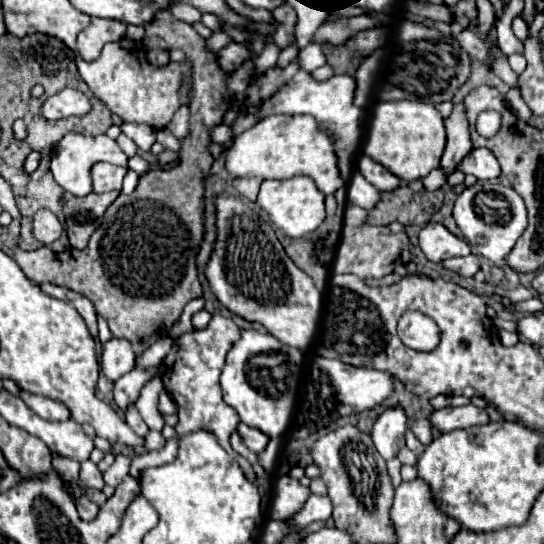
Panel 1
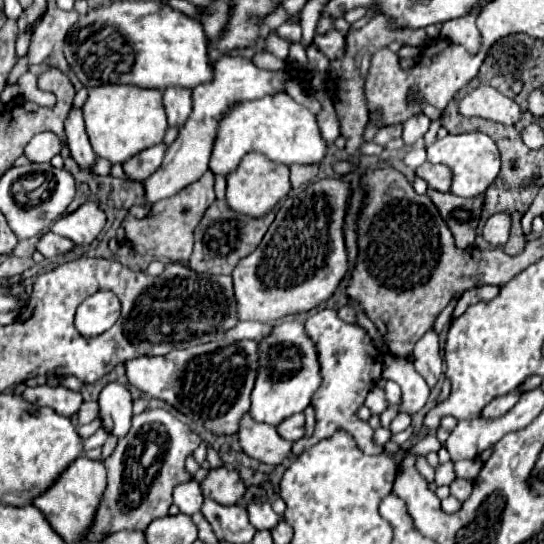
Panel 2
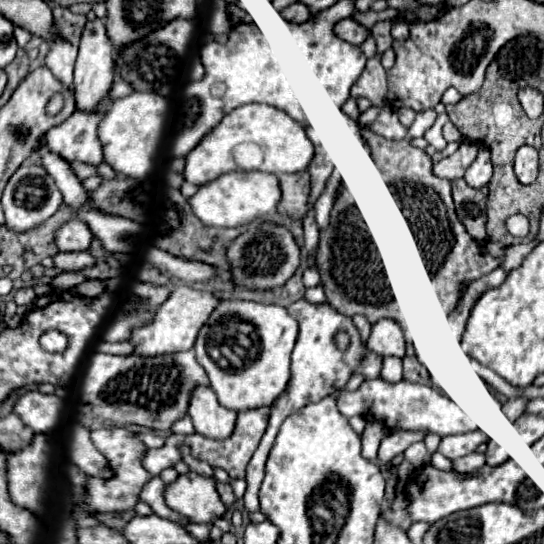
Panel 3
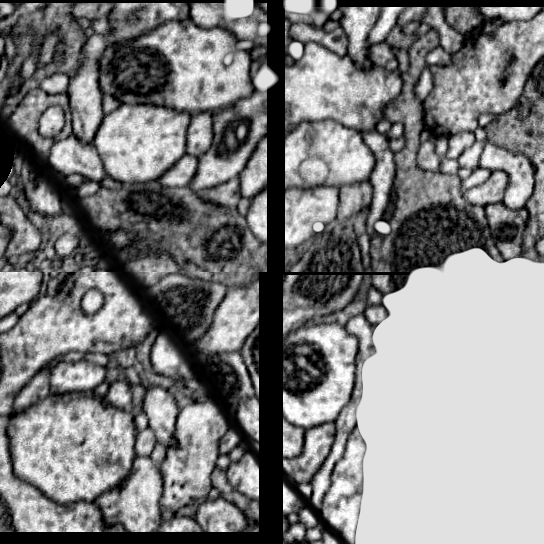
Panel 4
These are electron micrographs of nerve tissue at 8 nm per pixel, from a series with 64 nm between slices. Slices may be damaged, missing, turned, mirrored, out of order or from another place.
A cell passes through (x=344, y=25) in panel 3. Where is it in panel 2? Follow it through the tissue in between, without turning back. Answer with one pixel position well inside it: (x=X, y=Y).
(x=332, y=45)

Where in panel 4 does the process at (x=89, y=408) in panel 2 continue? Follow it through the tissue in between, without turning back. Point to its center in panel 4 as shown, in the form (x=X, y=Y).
(x=118, y=395)

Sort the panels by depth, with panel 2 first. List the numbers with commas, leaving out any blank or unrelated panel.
2, 1, 4, 3

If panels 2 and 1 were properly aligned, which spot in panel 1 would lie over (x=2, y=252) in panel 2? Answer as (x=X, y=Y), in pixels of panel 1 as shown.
(x=520, y=277)

